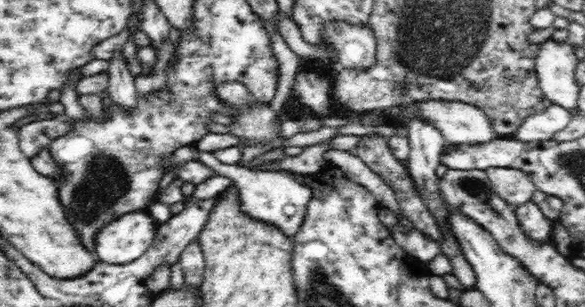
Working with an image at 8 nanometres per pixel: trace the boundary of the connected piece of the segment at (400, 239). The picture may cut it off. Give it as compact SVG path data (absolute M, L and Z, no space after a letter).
M396 225L391 229L391 235L400 247L404 248L406 252L415 257L423 265L429 263L436 254L441 253L438 242L430 239L430 237L426 237L416 228L405 234Z

